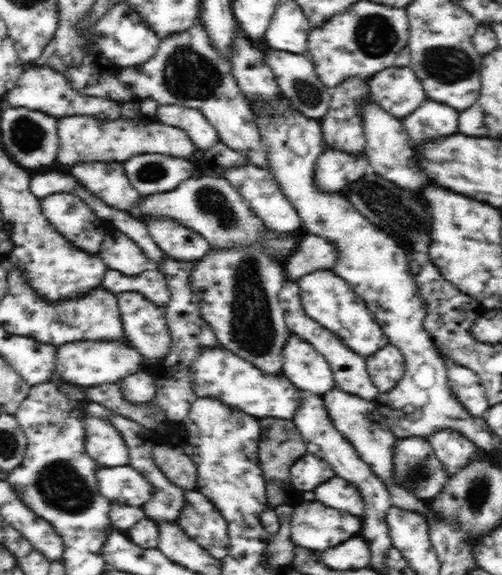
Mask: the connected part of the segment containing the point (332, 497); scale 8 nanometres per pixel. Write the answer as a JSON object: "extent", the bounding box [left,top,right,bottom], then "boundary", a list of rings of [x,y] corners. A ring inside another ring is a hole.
{"extent":[315,475,365,517],"boundary":[[[336,475],[322,483],[321,487],[317,487],[315,495],[317,495],[317,501],[325,503],[327,507],[347,511],[347,513],[359,515],[359,517],[363,515],[365,501],[361,499],[361,493],[349,481]]]}

